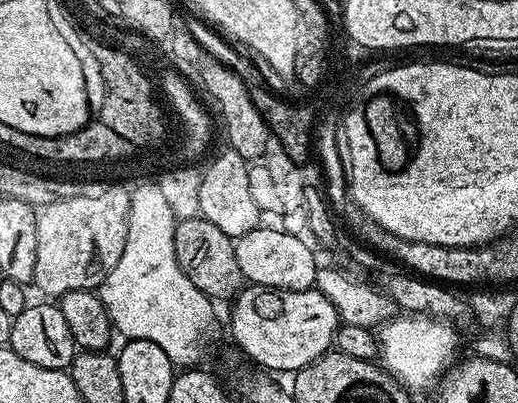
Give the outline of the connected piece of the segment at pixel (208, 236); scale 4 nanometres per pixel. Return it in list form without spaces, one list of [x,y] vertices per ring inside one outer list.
[[[182,217],[175,228],[175,260],[179,268],[211,300],[217,298],[236,299],[246,285],[243,272],[239,268],[239,260],[235,260],[234,239],[228,238],[211,220],[203,217]]]

